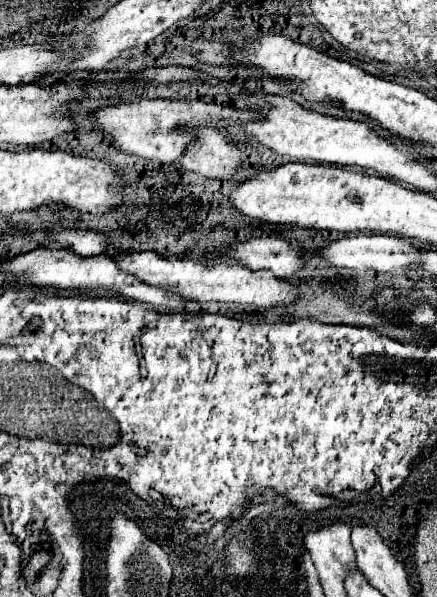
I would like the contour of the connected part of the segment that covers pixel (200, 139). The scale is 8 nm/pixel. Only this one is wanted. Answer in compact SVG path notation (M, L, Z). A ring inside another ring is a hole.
M196 130L194 142L190 142L178 160L184 170L198 172L208 178L232 178L236 166L242 162L234 144L224 140L218 130Z

